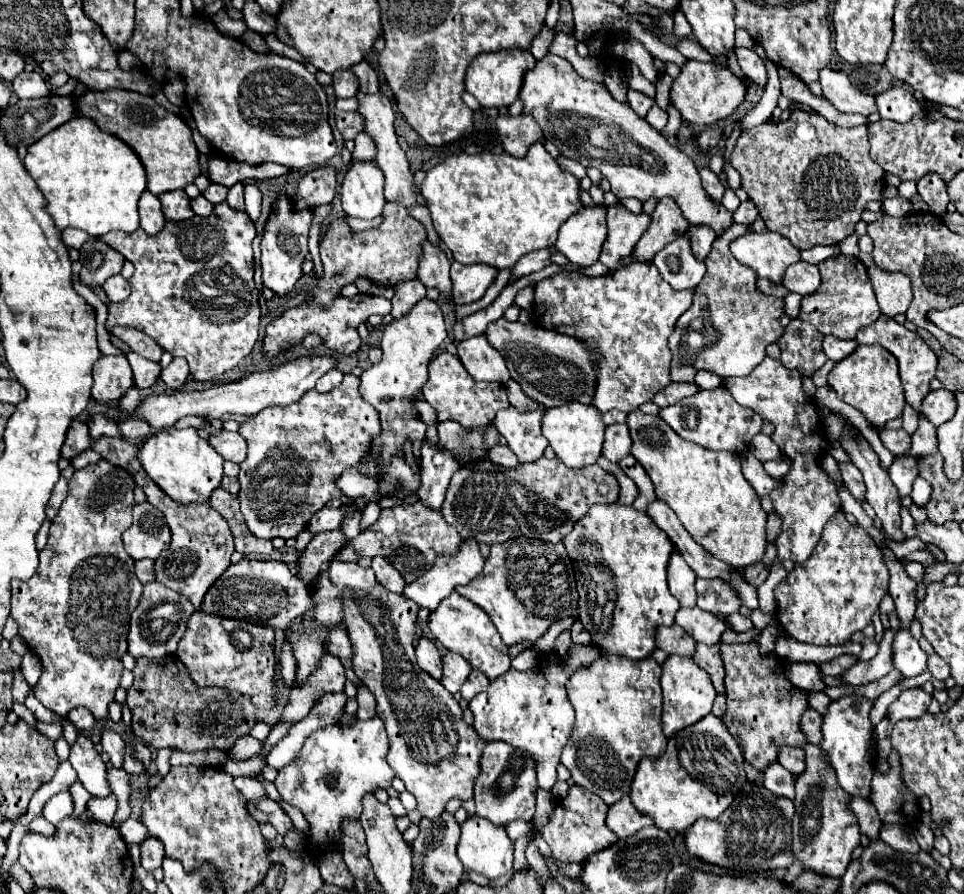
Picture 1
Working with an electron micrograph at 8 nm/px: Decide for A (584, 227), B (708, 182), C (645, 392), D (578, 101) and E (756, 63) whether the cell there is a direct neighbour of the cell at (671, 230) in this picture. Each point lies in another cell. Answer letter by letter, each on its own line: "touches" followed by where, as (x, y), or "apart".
A: apart
B: apart
C: touches (643, 261)
D: touches (678, 207)
E: apart

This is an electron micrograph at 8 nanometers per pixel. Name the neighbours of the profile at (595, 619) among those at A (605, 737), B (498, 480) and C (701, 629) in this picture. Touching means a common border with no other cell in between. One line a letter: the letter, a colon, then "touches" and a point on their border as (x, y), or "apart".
A: touches (624, 655)
B: touches (584, 514)
C: touches (675, 614)

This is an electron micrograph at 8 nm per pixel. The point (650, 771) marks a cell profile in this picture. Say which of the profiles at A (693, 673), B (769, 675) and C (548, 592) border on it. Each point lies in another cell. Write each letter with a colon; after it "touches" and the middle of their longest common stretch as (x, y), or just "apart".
A: touches (689, 725)
B: touches (733, 737)
C: apart

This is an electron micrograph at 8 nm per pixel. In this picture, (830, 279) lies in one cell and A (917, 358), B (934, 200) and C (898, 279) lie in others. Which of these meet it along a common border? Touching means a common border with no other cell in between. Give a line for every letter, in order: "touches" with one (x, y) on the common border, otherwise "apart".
A: touches (867, 325)
B: apart
C: touches (874, 291)

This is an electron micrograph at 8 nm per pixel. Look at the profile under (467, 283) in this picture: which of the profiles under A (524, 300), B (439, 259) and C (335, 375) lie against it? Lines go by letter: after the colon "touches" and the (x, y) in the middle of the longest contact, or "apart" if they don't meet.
A: apart
B: touches (450, 281)
C: apart

